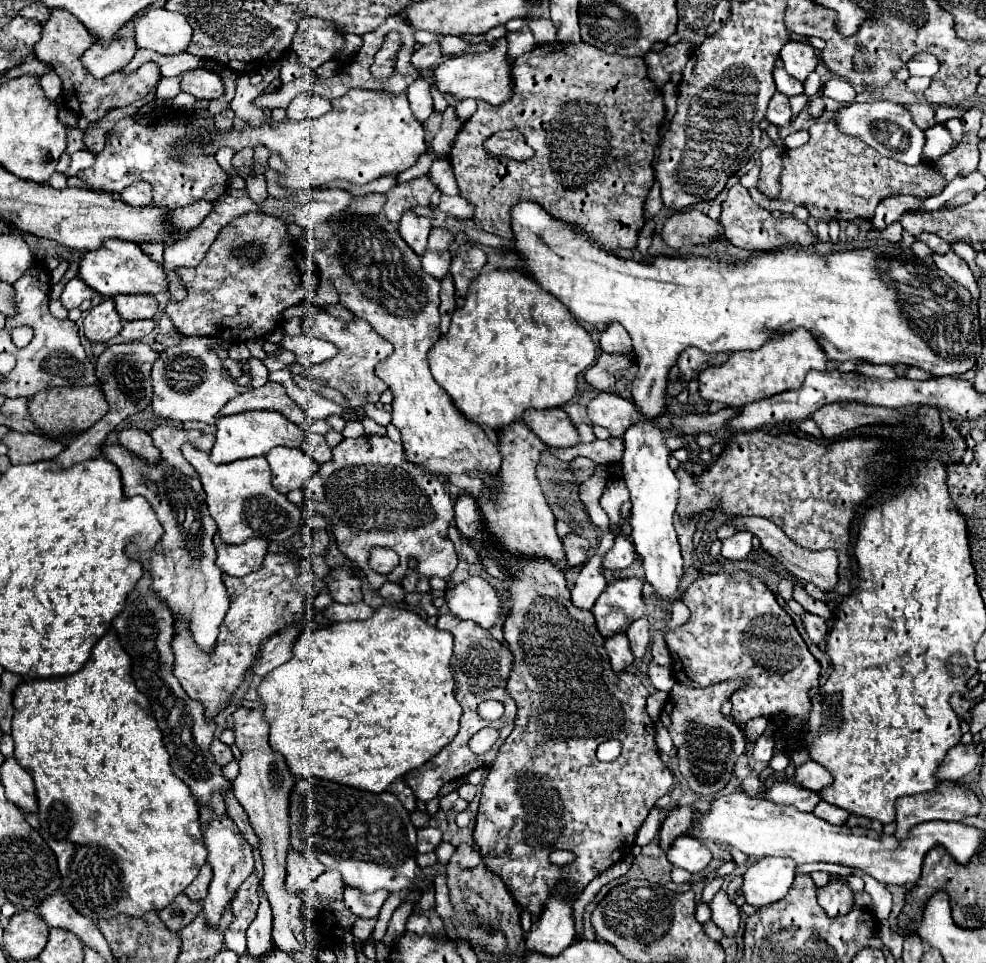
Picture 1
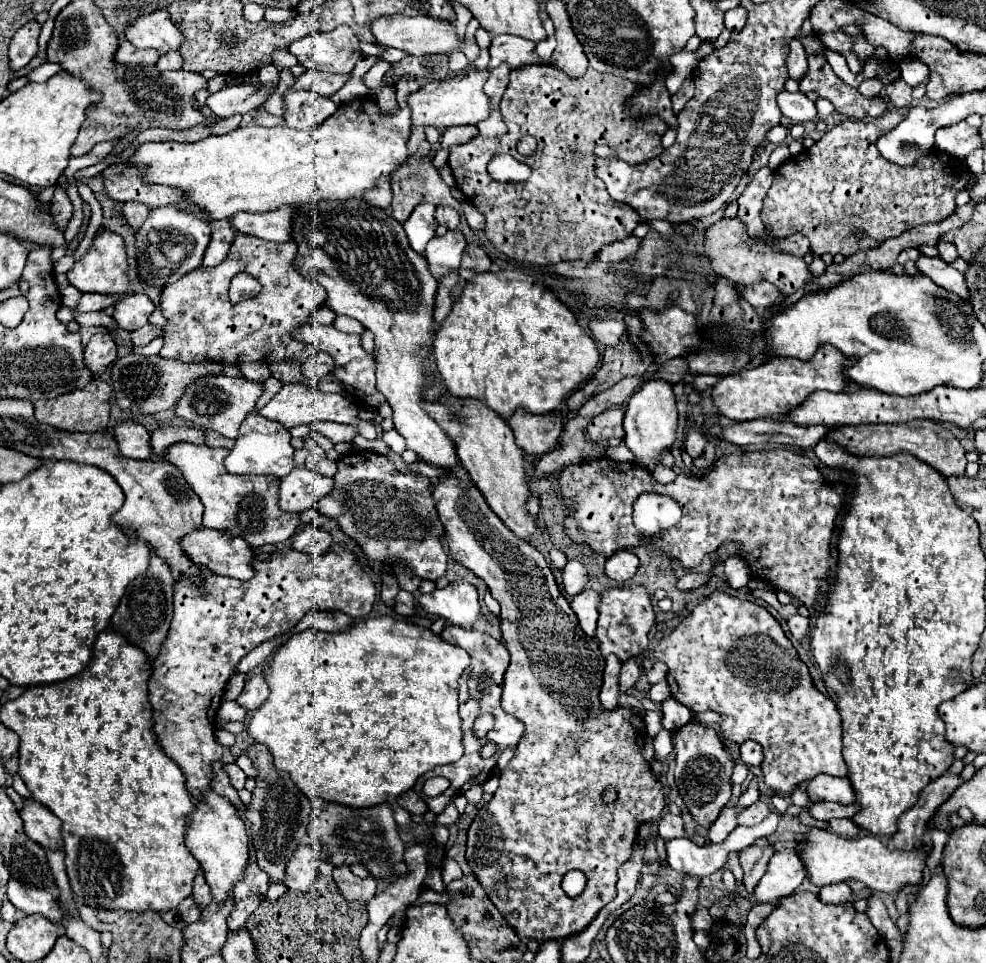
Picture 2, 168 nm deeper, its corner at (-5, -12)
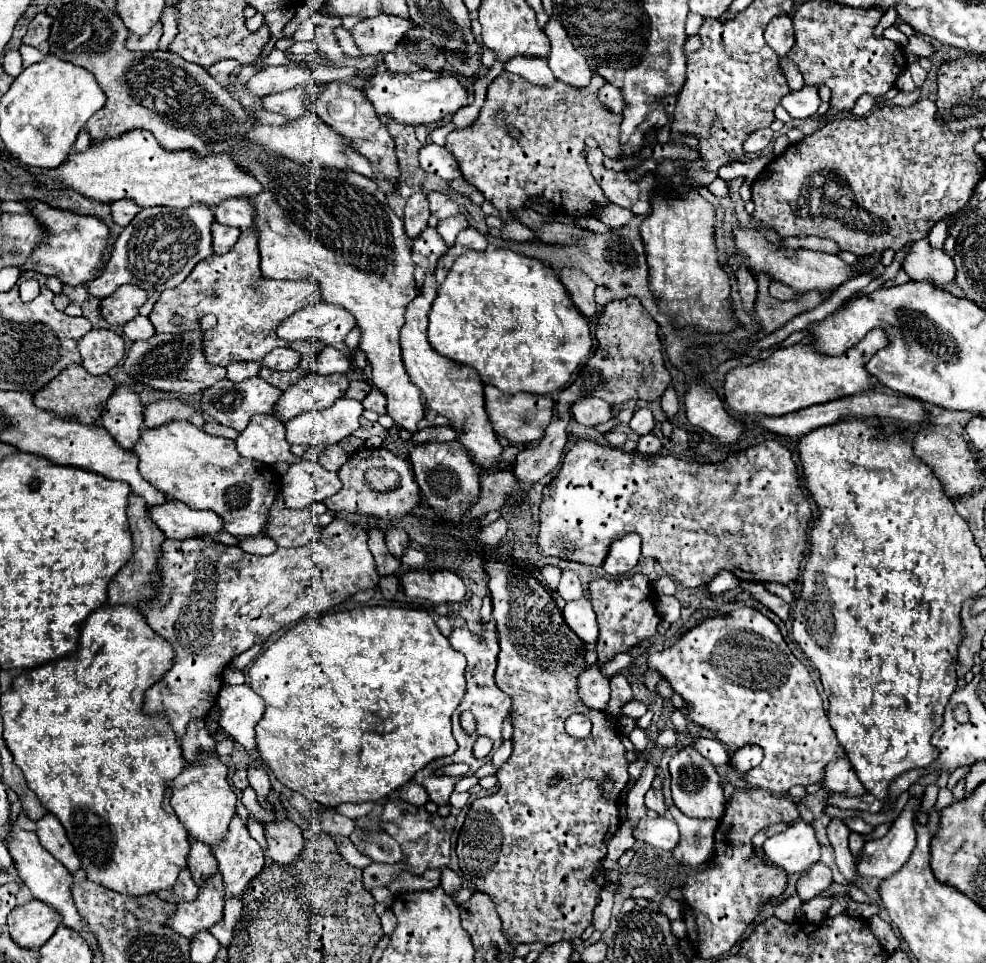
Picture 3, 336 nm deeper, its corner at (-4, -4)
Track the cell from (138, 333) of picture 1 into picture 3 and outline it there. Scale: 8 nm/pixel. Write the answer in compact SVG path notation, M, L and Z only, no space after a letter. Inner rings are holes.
M136 316L132 318L130 322L124 324L124 334L130 338L130 340L148 340L152 338L156 332L154 332L154 326L150 322L148 316Z

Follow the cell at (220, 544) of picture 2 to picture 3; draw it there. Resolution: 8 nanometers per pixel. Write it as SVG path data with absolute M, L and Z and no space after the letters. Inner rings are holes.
M178 500L154 506L154 510L150 510L150 516L166 534L166 538L172 540L212 538L214 534L224 530L222 518L218 518L218 514L210 510L192 510Z

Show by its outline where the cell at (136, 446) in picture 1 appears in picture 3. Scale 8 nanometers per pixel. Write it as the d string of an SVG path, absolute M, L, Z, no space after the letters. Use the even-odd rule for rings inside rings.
M120 386L106 402L106 410L102 412L102 426L122 448L130 450L140 440L142 424L144 406L140 404L138 394L126 386Z

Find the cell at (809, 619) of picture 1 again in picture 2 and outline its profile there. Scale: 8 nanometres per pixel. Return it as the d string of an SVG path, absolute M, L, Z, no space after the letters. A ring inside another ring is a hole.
M799 614L789 616L789 618L787 618L787 624L789 624L791 634L793 634L797 640L803 640L803 638L809 634L809 630L811 630L811 626L809 626L809 618L799 616Z

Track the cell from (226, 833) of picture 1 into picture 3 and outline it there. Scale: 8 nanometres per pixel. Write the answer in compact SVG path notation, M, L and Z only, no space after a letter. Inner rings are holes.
M204 754L198 762L186 766L184 772L172 782L170 802L190 838L204 842L210 848L216 848L224 840L228 826L236 816L236 794L228 784L228 768L216 756L208 754Z

